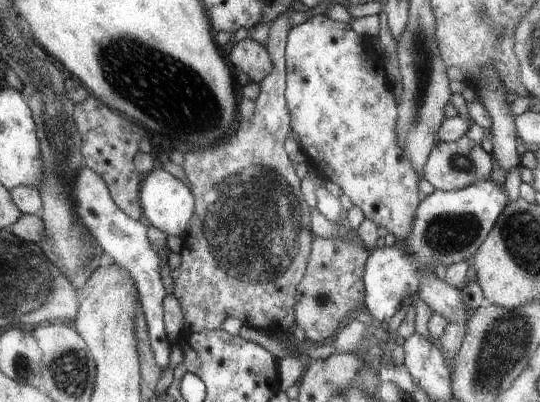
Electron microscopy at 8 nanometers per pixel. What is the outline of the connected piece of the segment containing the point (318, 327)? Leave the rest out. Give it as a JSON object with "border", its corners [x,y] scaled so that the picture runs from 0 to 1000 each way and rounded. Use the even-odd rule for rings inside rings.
{"border":[[[589,592],[580,602],[580,634],[572,642],[572,672],[548,721],[544,779],[548,806],[563,821],[578,851],[594,851],[622,838],[622,821],[637,791],[674,761],[676,662],[681,627],[659,612],[644,592]]]}

